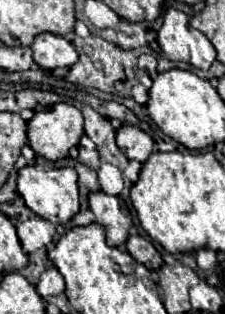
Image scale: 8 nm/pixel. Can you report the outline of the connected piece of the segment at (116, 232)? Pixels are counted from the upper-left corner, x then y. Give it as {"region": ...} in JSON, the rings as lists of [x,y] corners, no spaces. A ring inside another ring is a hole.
{"region":[[[99,190],[89,194],[89,208],[95,214],[95,222],[105,228],[109,246],[125,244],[133,224],[125,202],[119,196],[109,196]]]}

